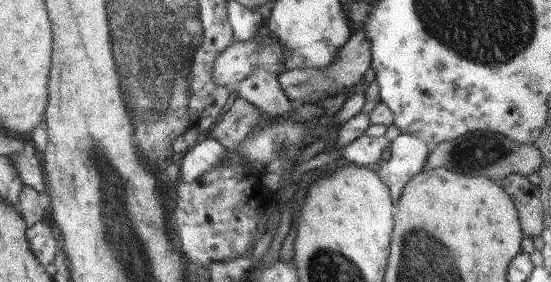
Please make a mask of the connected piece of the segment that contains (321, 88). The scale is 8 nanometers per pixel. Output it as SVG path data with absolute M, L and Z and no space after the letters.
M358 29L357 33L345 43L345 47L341 47L337 51L335 61L329 67L325 67L325 69L297 68L283 71L279 75L279 83L284 89L285 95L288 95L289 99L293 99L297 103L317 102L319 99L325 100L339 93L351 95L367 70L370 69L371 61L371 43L369 43L367 35L361 29Z

